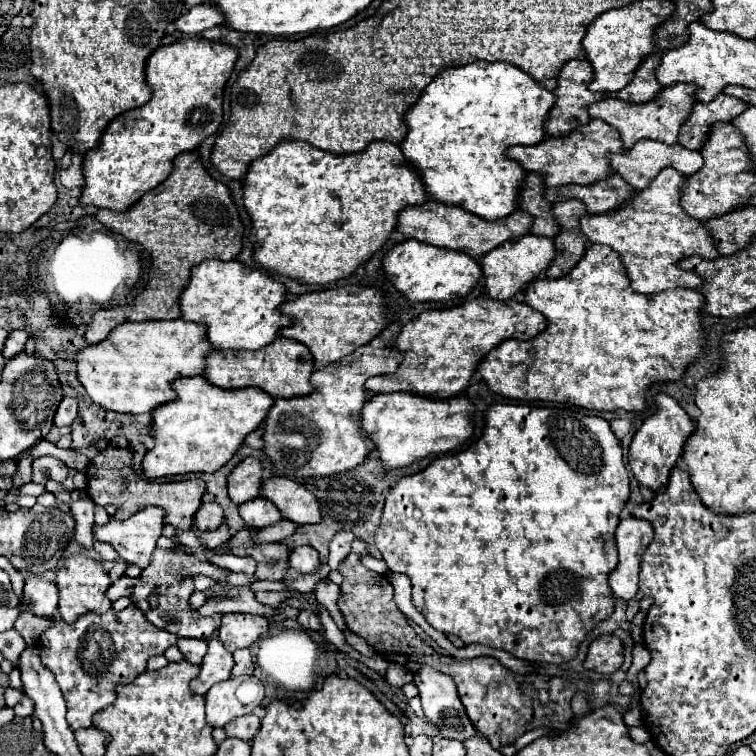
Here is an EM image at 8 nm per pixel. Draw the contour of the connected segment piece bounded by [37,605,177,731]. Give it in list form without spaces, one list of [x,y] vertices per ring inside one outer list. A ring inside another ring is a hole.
[[[129,605],[127,609],[117,613],[115,611],[107,611],[103,615],[85,613],[75,623],[65,623],[61,617],[51,617],[51,619],[53,619],[53,625],[41,633],[37,649],[39,649],[41,663],[55,675],[55,681],[63,691],[63,699],[67,703],[67,723],[73,731],[91,727],[91,717],[103,711],[107,705],[111,705],[111,701],[115,701],[115,685],[119,681],[131,683],[135,677],[139,677],[147,669],[149,657],[163,655],[167,647],[177,645],[175,635],[163,629],[155,629],[155,625],[151,625],[143,617],[141,609],[137,609],[135,605]]]

